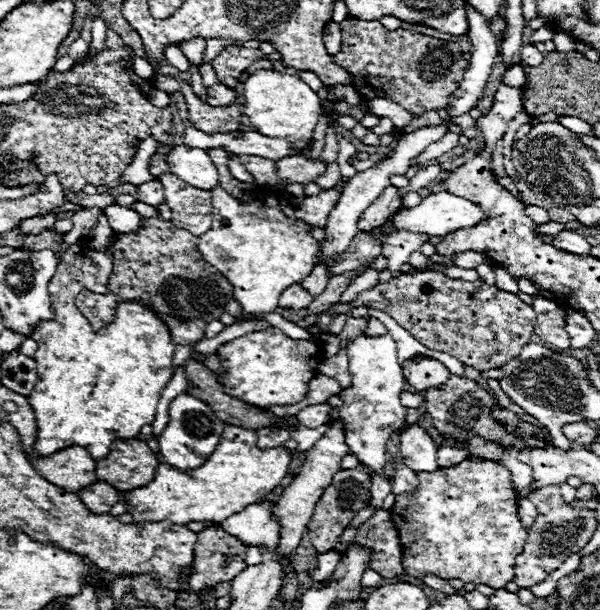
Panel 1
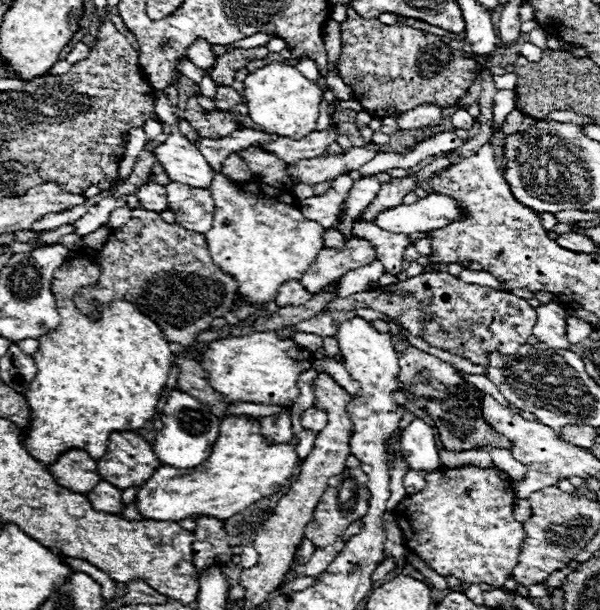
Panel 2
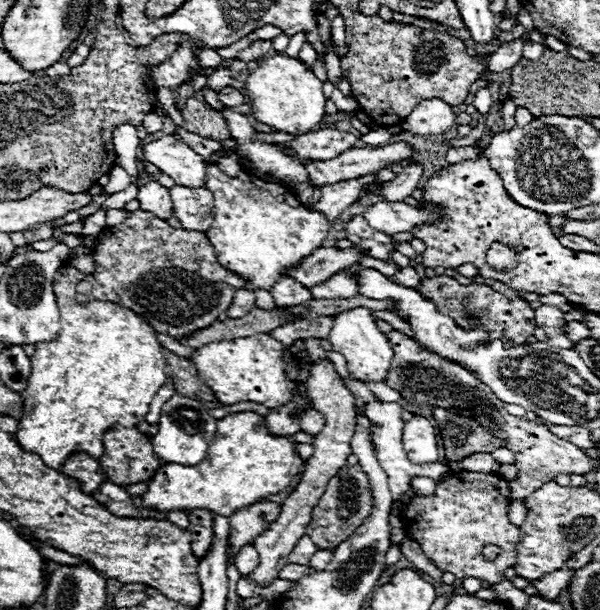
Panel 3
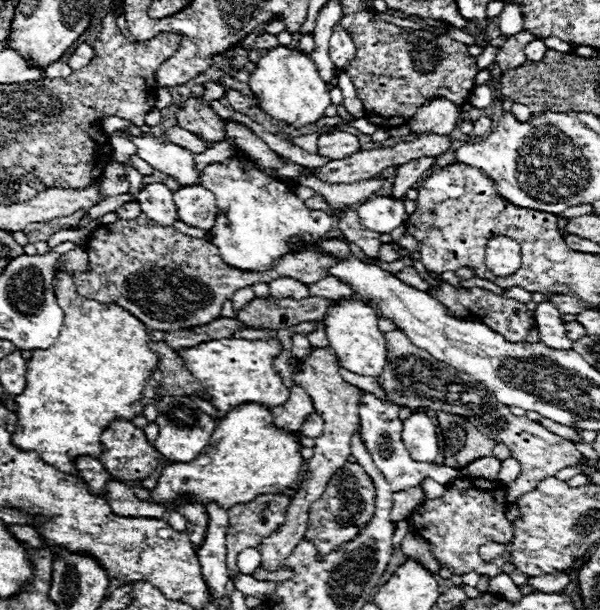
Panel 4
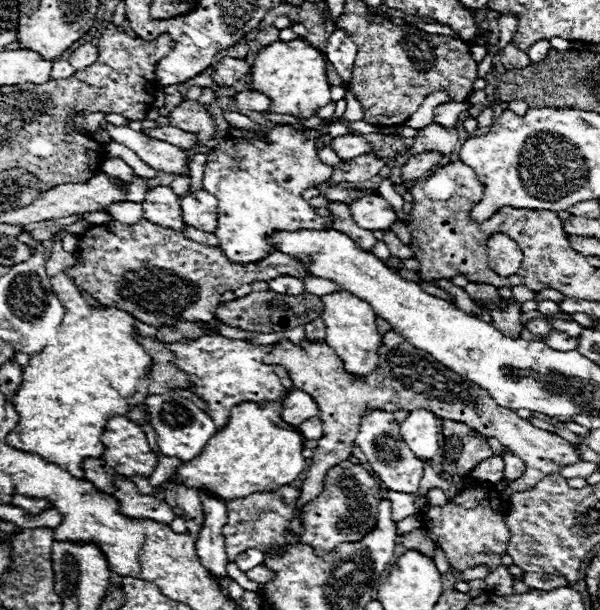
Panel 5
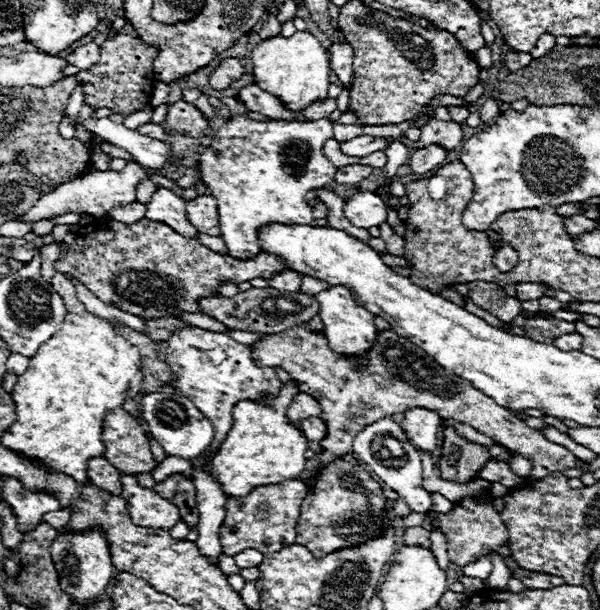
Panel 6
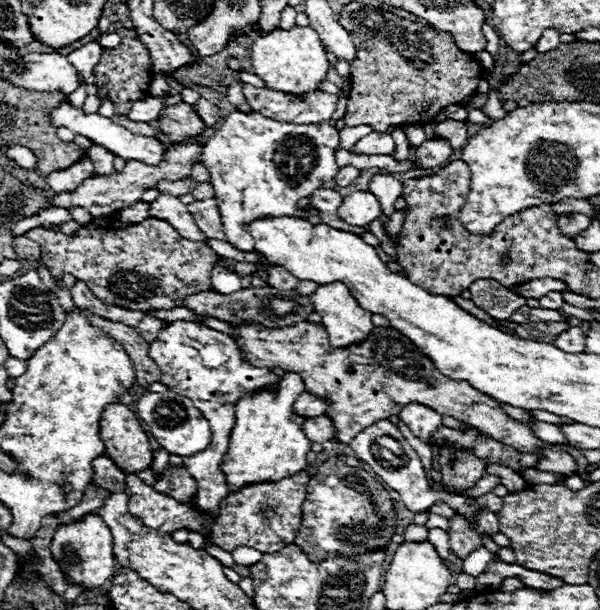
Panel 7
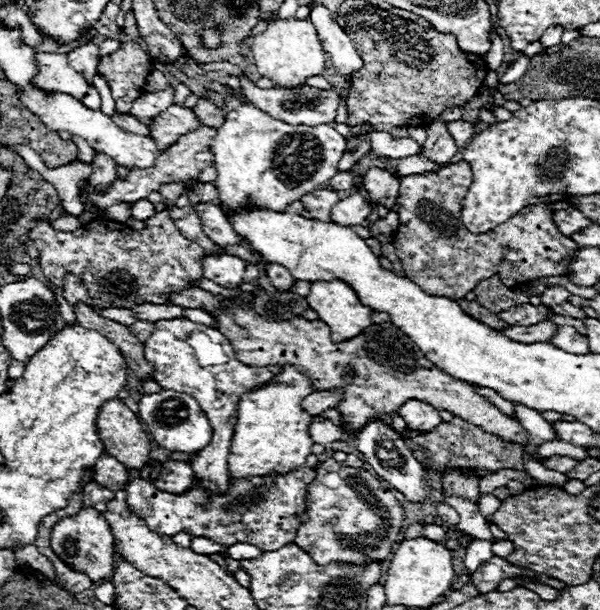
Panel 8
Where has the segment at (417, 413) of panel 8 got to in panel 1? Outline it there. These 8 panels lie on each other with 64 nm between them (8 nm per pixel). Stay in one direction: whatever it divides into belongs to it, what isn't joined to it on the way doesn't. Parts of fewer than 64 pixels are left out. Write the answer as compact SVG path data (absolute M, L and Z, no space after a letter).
M418 424L400 432L400 458L414 472L434 472L438 468L436 450L432 436Z

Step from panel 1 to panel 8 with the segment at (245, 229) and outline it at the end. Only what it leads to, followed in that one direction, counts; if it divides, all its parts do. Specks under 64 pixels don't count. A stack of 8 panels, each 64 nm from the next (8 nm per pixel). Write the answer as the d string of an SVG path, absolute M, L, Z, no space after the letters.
M242 104L226 114L210 146L214 154L212 166L216 168L214 186L218 188L220 204L232 212L244 208L248 202L258 208L286 212L288 204L328 184L338 174L344 146L344 138L328 124L292 126L274 120L252 104Z

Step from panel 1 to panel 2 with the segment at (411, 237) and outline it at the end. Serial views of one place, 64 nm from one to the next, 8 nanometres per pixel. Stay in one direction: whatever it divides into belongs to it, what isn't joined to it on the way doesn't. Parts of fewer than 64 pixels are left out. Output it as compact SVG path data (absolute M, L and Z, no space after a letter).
M362 220L354 224L354 238L370 240L376 246L376 258L384 264L386 272L390 274L400 274L404 250L416 242L410 236L384 232L382 228L376 228L376 224L366 224Z

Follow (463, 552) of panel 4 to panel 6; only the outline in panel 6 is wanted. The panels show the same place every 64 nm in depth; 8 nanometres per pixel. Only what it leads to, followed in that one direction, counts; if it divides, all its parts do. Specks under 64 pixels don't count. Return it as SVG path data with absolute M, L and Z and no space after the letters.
M484 492L484 494L476 494L476 496L466 496L458 502L454 502L454 506L448 514L430 512L440 522L438 530L446 536L448 556L454 564L466 566L470 562L476 562L482 556L490 556L490 552L508 544L508 530L500 518L500 514L494 510L492 502L494 502L494 496L490 492Z

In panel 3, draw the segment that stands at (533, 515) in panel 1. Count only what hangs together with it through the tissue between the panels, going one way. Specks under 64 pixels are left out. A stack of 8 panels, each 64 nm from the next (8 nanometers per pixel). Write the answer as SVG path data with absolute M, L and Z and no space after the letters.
M524 500L520 502L512 502L512 508L510 508L510 520L514 524L522 524L526 520L526 506L524 506Z

